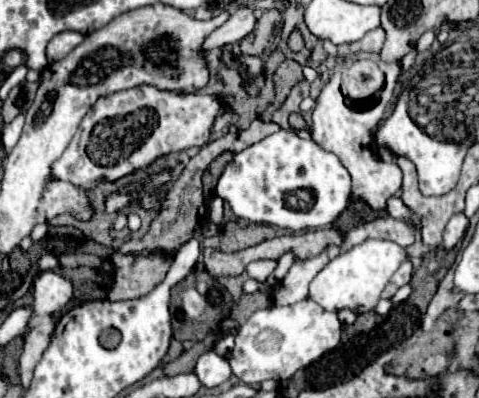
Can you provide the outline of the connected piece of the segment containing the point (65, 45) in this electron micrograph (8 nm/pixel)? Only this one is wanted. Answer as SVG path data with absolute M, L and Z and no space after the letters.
M62 31L58 35L54 35L48 43L48 49L46 49L46 57L48 57L48 63L54 63L54 61L60 61L62 57L66 57L66 53L70 53L74 47L78 47L80 43L84 41L84 35L78 33L78 31Z

